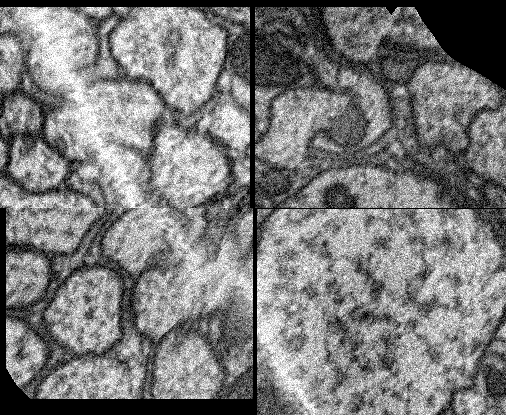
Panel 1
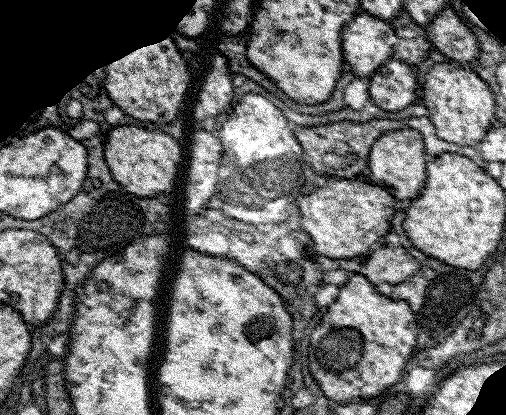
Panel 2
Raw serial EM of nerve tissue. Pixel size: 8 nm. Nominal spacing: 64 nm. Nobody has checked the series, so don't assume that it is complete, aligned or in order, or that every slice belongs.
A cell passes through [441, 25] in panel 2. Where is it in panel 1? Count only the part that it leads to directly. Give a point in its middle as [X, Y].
[0, 66]

